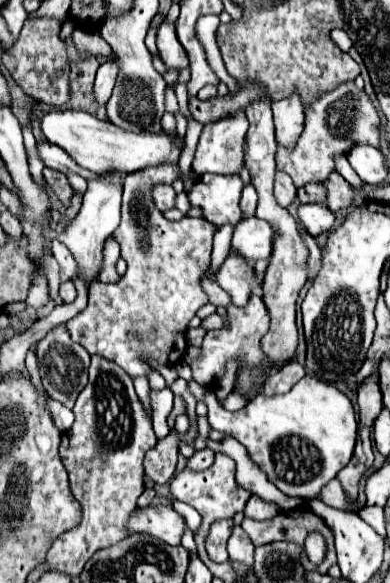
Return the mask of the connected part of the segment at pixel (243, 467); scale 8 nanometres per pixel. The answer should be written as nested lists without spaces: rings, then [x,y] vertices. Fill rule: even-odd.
[[[226,436],[224,442],[212,442],[212,440],[208,440],[208,448],[212,448],[214,452],[224,452],[224,454],[234,458],[236,463],[236,482],[244,490],[248,490],[250,494],[262,496],[264,500],[270,500],[270,502],[278,504],[282,510],[296,510],[296,508],[304,505],[305,500],[302,500],[302,498],[290,498],[286,494],[282,494],[266,478],[266,474],[256,464],[252,464],[252,460],[246,454],[246,448],[238,440],[234,440],[232,436]]]

